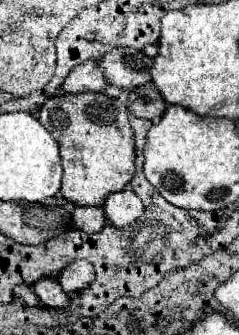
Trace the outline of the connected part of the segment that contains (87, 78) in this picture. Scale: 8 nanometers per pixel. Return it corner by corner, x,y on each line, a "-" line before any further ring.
87,60
79,64
79,68
73,68
63,82
63,90
69,94
77,92
103,92
107,88
107,80
95,60

